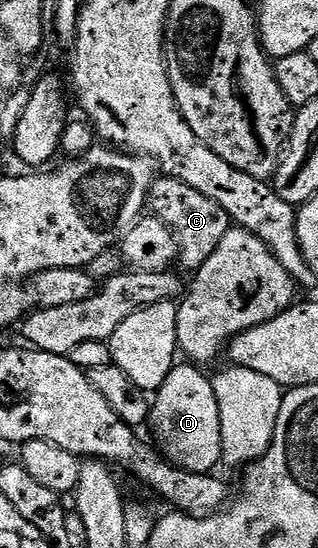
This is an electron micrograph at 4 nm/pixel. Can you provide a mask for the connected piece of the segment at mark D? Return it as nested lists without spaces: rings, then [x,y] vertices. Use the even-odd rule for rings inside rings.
[[[180,363],[172,368],[171,373],[169,373],[166,377],[166,381],[163,382],[161,387],[155,395],[153,396],[150,408],[149,408],[149,422],[148,422],[148,430],[150,429],[150,433],[152,436],[151,440],[155,445],[157,451],[163,455],[163,457],[168,460],[169,463],[175,465],[176,468],[180,468],[186,472],[196,472],[196,473],[204,473],[211,474],[216,468],[214,468],[217,464],[220,465],[222,461],[221,457],[221,418],[218,416],[218,403],[217,397],[214,395],[213,385],[211,383],[211,378],[206,374],[203,375],[201,368],[196,366],[195,364],[189,363]]]

